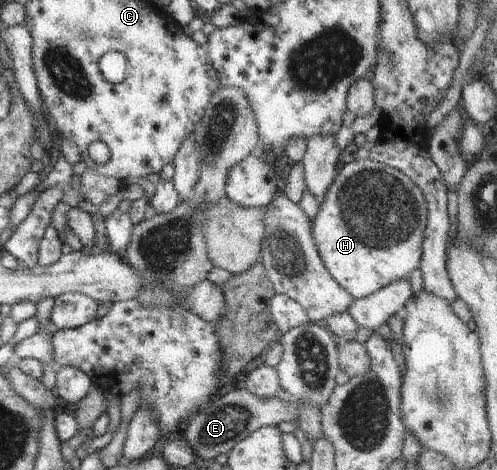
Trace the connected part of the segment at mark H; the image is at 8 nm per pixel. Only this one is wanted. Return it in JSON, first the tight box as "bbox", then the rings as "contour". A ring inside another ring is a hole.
{"bbox":[310,155,427,299],"contour":[[[352,155],[347,156],[347,162],[335,175],[331,184],[327,187],[324,200],[318,203],[319,208],[317,214],[310,221],[311,234],[316,242],[316,249],[319,256],[325,265],[325,268],[329,271],[329,274],[333,277],[333,280],[337,281],[337,284],[344,288],[354,299],[360,299],[382,288],[385,288],[388,284],[394,283],[396,280],[409,278],[411,272],[416,271],[421,266],[422,255],[422,240],[426,227],[427,218],[427,203],[424,194],[421,189],[408,177],[404,172],[399,169],[384,165],[383,163],[376,163],[374,160],[365,159],[357,161]]]}

